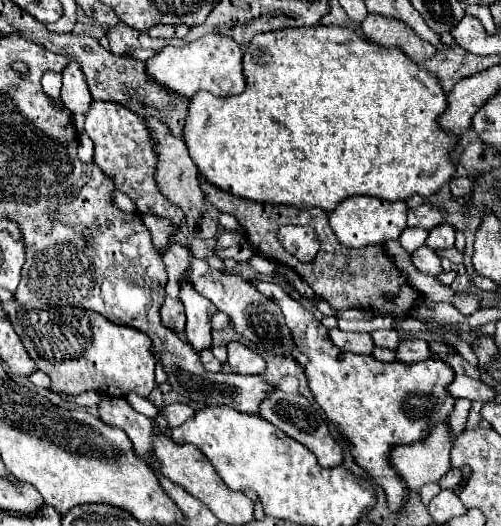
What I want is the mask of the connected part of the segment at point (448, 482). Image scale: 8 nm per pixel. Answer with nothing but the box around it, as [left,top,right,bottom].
[439,468,461,488]

